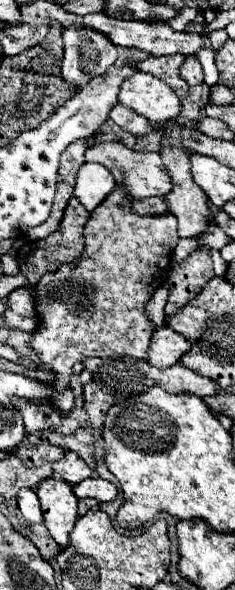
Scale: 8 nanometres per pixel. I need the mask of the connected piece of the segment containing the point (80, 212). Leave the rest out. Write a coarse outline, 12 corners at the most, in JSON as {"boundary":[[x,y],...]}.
{"boundary":[[68,201],[58,231],[18,251],[20,273],[36,285],[44,273],[84,249],[90,213]]}

